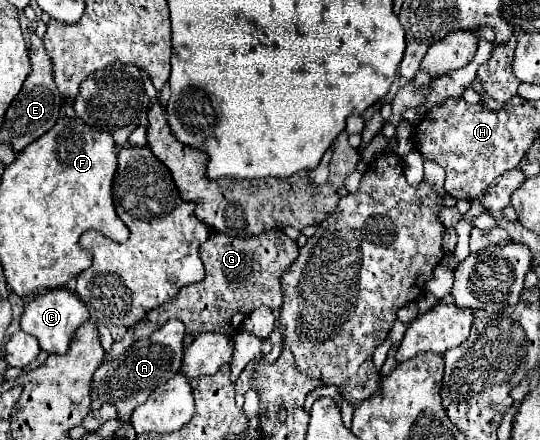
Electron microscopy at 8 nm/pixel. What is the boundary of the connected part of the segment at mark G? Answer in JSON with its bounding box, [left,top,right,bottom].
[147,231,296,337]

